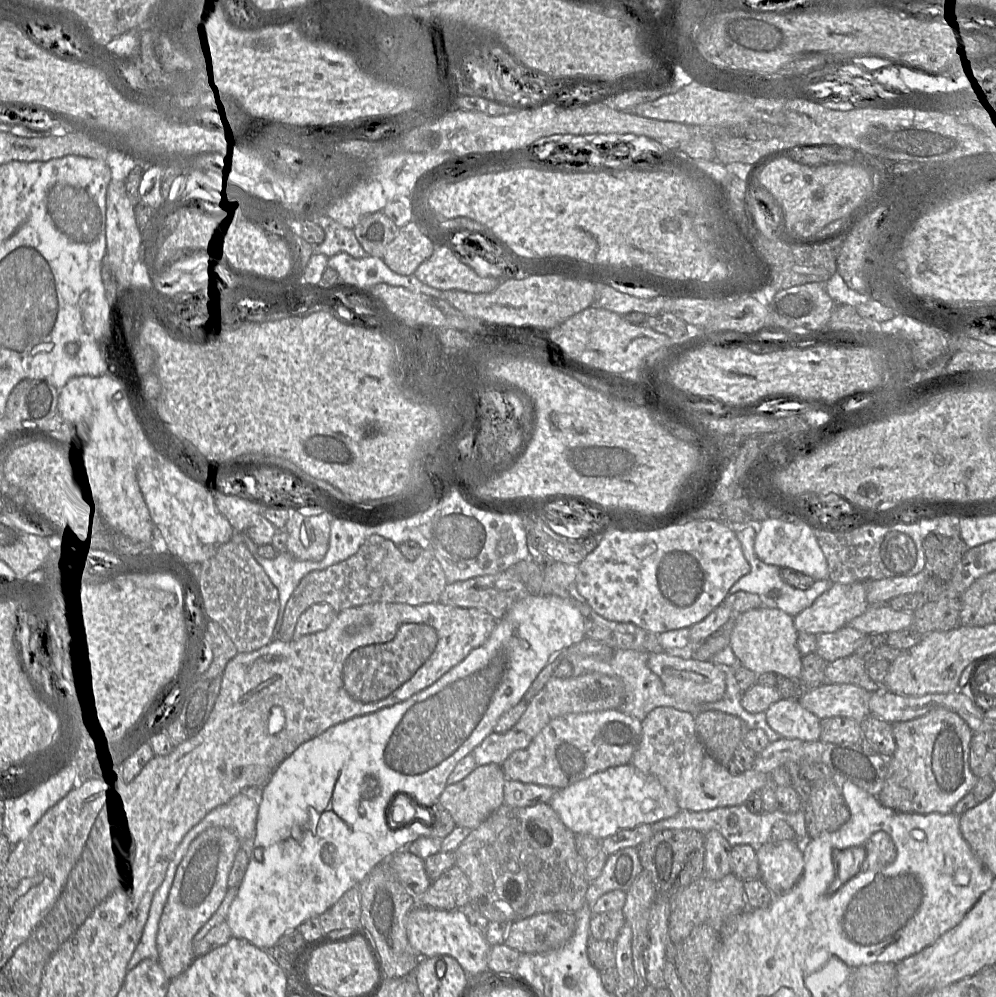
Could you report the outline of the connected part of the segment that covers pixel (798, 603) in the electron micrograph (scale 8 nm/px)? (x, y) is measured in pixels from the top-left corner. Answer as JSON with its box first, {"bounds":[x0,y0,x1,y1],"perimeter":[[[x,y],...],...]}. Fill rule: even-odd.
{"bounds":[729,527,833,617],"perimeter":[[[746,527],[741,531],[736,531],[736,536],[741,543],[744,557],[750,564],[750,571],[748,574],[741,577],[731,588],[729,594],[734,594],[739,591],[757,594],[760,597],[761,604],[767,608],[777,608],[785,613],[795,617],[807,607],[811,606],[815,600],[827,591],[833,584],[830,579],[815,581],[807,590],[796,589],[787,584],[781,576],[780,568],[774,565],[769,565],[761,561],[754,550],[756,539],[756,529],[753,527]]]}

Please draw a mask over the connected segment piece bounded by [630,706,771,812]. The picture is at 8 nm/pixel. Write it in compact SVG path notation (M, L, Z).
M664 706L653 709L641 722L642 737L630 764L656 778L676 800L681 810L707 811L745 804L748 798L771 781L771 775L754 770L733 775L728 767L713 759L695 730L696 716Z

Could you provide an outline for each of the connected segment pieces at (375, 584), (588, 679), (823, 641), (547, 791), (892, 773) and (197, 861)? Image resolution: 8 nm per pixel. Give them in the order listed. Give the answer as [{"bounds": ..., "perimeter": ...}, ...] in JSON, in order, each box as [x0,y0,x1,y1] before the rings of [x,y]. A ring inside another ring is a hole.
[{"bounds":[275,535,446,642],"perimeter":[[[372,535],[351,557],[326,569],[312,571],[300,580],[287,602],[275,638],[285,642],[293,640],[300,615],[317,603],[327,603],[337,612],[378,602],[417,606],[438,602],[446,585],[444,571],[431,552],[424,550],[415,560],[409,561],[392,541]]]},{"bounds":[471,673,624,765],"perimeter":[[[589,673],[569,678],[552,676],[528,703],[524,714],[510,730],[505,733],[492,732],[471,754],[473,754],[477,765],[490,763],[502,765],[513,752],[526,748],[551,720],[568,714],[618,709],[623,703],[624,697],[624,683],[615,676],[600,673]]]},{"bounds":[816,625,866,663],"perimeter":[[[846,625],[830,633],[817,635],[816,653],[827,663],[854,654],[866,634]]]},{"bounds":[504,779,557,807],"perimeter":[[[506,779],[504,804],[516,807],[530,807],[539,803],[549,804],[557,789],[531,783]]]},{"bounds":[877,708,979,813],"perimeter":[[[935,708],[919,718],[892,725],[896,748],[889,758],[884,786],[877,796],[880,803],[903,813],[952,813],[955,805],[972,792],[979,779],[970,769],[970,743],[974,732],[957,713],[946,708]]]},{"bounds":[157,827,241,980],"perimeter":[[[212,827],[200,833],[180,861],[160,917],[157,932],[158,962],[169,980],[182,974],[194,961],[193,938],[212,917],[228,890],[228,877],[241,843],[225,827]]]}]

